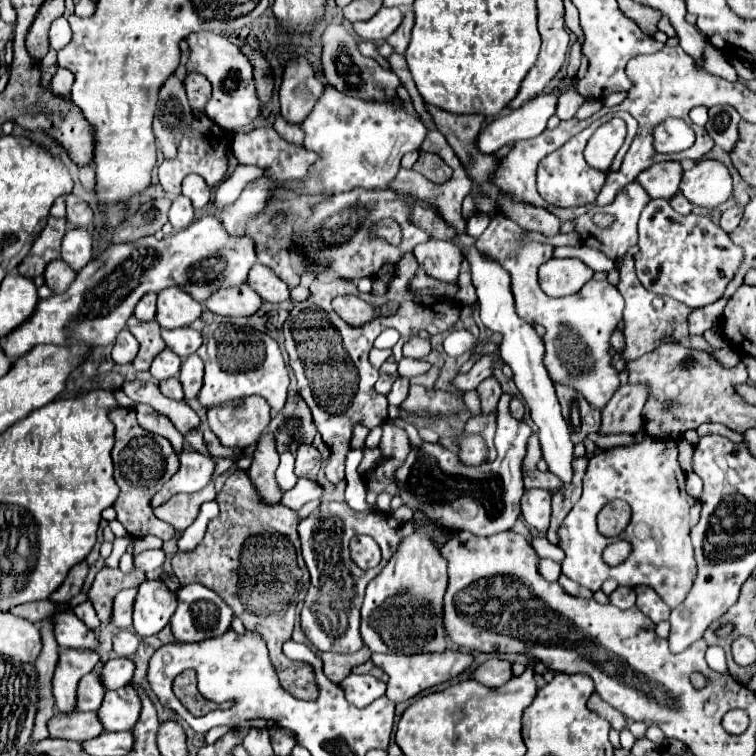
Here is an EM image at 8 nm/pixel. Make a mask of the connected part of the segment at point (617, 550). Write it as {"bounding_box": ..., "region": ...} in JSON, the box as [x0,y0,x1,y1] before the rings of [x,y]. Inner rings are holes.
{"bounding_box":[603,540,631,566],"region":[[[617,540],[613,542],[609,548],[605,548],[603,552],[603,560],[609,564],[609,566],[617,566],[621,564],[625,558],[629,558],[631,554],[631,544],[627,540]]]}

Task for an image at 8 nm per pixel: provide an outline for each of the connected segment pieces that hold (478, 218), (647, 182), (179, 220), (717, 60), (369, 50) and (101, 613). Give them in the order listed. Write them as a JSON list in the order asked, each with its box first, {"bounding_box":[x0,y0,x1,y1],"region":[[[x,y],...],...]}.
[{"bounding_box":[467,214,487,238],"region":[[[473,214],[471,218],[467,218],[467,234],[471,238],[479,238],[483,234],[483,230],[487,228],[487,216],[485,214]]]},{"bounding_box":[637,162,683,200],"region":[[[659,162],[649,166],[637,176],[637,182],[647,190],[651,198],[669,200],[677,190],[683,176],[683,168],[679,162]]]},{"bounding_box":[169,196,195,230],"region":[[[177,196],[171,204],[171,210],[169,210],[169,222],[175,230],[181,230],[181,228],[187,228],[191,222],[193,222],[195,214],[193,214],[193,206],[191,206],[191,200],[185,198],[185,196]]]},{"bounding_box":[705,44,737,80],"region":[[[707,44],[707,50],[705,50],[705,68],[715,74],[715,76],[721,76],[725,80],[737,80],[737,74],[735,74],[735,68],[719,54],[719,50],[711,44]]]},{"bounding_box":[359,42,389,70],"region":[[[359,42],[359,52],[361,52],[363,56],[371,56],[371,58],[375,58],[383,68],[387,68],[387,70],[389,70],[389,64],[385,62],[385,58],[383,58],[383,56],[379,56],[379,54],[377,54],[377,48],[375,48],[375,44],[373,44],[373,42]]]},{"bounding_box":[87,568,145,624],"region":[[[101,568],[87,592],[89,602],[95,606],[95,612],[103,624],[111,622],[111,604],[119,590],[139,586],[145,580],[145,574],[141,570],[133,570],[129,576],[125,576],[119,568]]]}]

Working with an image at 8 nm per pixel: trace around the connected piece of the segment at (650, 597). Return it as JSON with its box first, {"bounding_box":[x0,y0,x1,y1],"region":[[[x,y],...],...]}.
{"bounding_box":[635,586,671,624],"region":[[[637,586],[635,588],[637,592],[637,608],[649,616],[655,624],[661,622],[661,620],[667,620],[669,618],[669,612],[671,608],[659,598],[659,594],[647,586]]]}

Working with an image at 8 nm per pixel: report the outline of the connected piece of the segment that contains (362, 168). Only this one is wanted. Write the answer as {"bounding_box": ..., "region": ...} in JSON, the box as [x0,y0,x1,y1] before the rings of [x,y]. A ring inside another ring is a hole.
{"bounding_box":[283,86,427,194],"region":[[[327,86],[323,98],[319,98],[313,112],[303,120],[303,130],[303,146],[323,158],[311,168],[303,182],[287,182],[283,188],[301,190],[307,194],[337,194],[355,186],[387,188],[399,170],[401,156],[419,150],[427,134],[427,128],[417,118],[409,116],[401,102],[397,102],[397,106],[363,102],[341,94],[333,86]]]}

